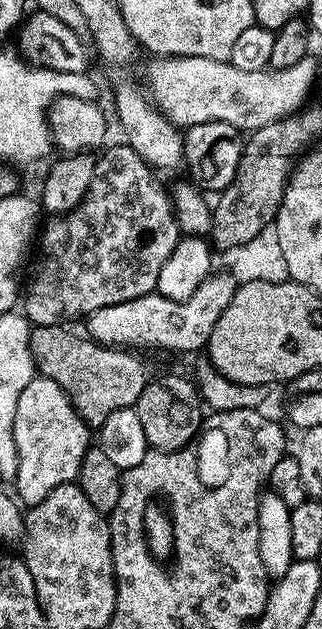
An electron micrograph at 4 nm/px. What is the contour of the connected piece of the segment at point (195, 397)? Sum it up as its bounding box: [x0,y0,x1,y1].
[134,374,204,452]

